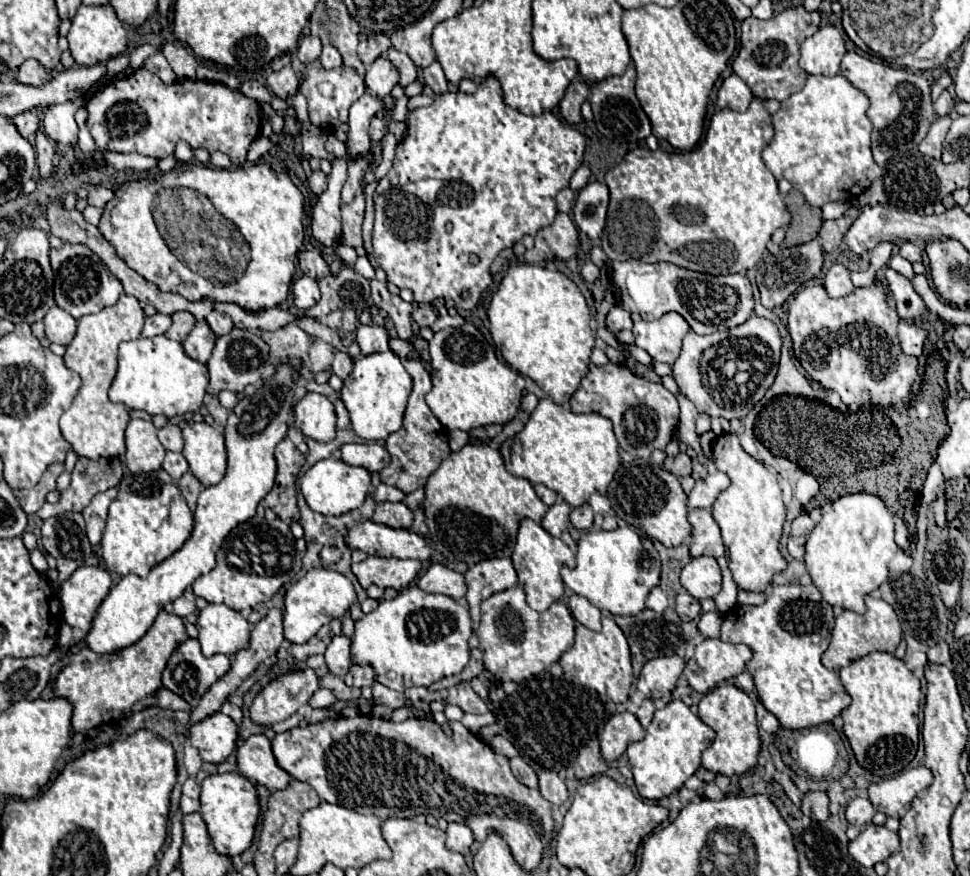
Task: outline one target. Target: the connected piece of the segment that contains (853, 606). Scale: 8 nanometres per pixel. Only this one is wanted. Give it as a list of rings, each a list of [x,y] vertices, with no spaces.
[[[856,493],[856,495],[844,495],[838,501],[834,501],[828,509],[822,513],[822,521],[814,527],[806,541],[806,569],[812,577],[812,583],[818,587],[822,597],[830,605],[838,605],[842,609],[854,611],[854,613],[866,613],[864,597],[878,589],[888,579],[888,563],[898,551],[898,545],[894,543],[894,517],[886,509],[884,501],[870,493]]]

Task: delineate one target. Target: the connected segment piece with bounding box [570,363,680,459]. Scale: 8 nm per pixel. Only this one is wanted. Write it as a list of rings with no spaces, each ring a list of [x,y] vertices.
[[[608,363],[604,367],[590,365],[580,389],[570,399],[570,405],[574,413],[594,411],[608,417],[614,423],[614,433],[620,449],[644,459],[650,457],[654,447],[664,449],[668,445],[680,415],[676,397],[662,383],[650,383],[646,379],[640,379],[628,367],[616,363]]]

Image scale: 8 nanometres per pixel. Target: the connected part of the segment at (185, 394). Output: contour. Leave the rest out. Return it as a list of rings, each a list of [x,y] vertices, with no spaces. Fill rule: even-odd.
[[[164,335],[150,339],[138,337],[134,341],[126,341],[120,345],[118,373],[110,387],[110,399],[114,403],[124,403],[130,409],[142,409],[148,415],[166,415],[170,419],[170,417],[182,417],[186,413],[196,413],[202,407],[206,385],[208,385],[208,367],[204,363],[190,359],[178,341],[170,341]]]

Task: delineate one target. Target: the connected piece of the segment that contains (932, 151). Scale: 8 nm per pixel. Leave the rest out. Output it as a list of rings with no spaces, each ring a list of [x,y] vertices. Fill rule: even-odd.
[[[940,117],[934,121],[934,125],[930,127],[926,139],[920,143],[920,153],[922,155],[928,155],[928,157],[934,157],[934,159],[940,159],[942,157],[942,141],[950,129],[950,117]]]

